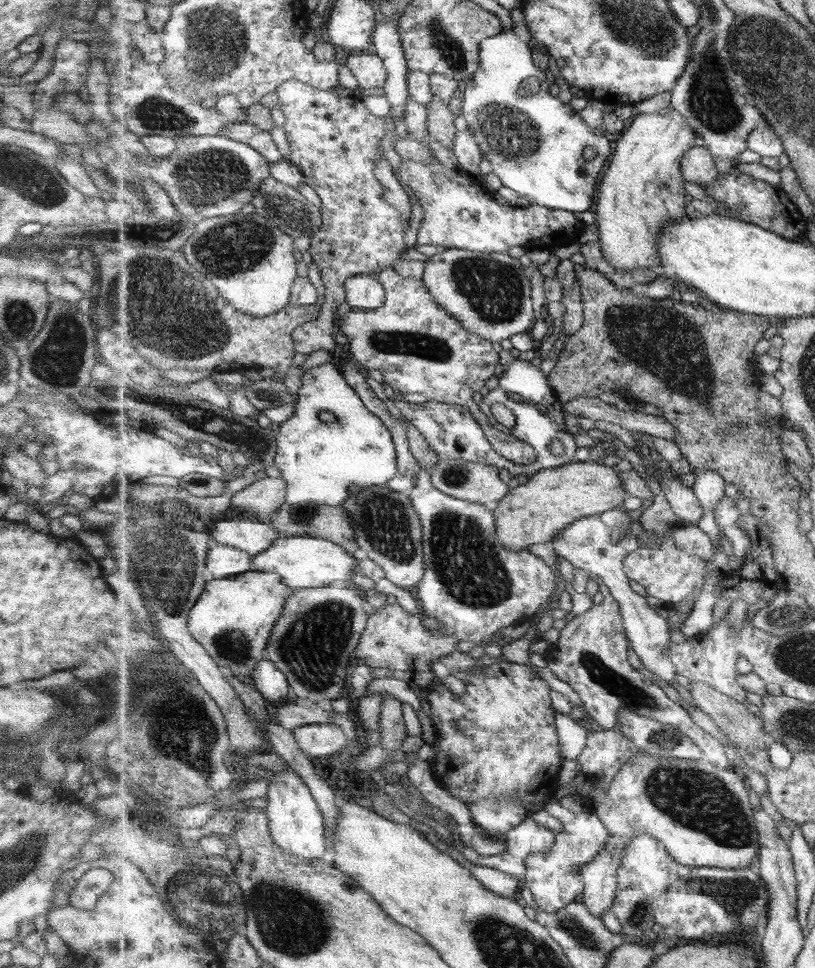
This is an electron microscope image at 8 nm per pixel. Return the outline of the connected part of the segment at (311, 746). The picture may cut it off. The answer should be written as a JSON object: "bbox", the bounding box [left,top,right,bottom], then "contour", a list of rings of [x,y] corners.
{"bbox":[293,724,353,758],"contour":[[[313,724],[304,725],[293,730],[296,737],[298,746],[308,755],[314,758],[327,758],[328,756],[335,756],[341,754],[343,750],[348,748],[352,753],[353,751],[348,745],[347,736],[343,734],[343,730],[337,724]]]}

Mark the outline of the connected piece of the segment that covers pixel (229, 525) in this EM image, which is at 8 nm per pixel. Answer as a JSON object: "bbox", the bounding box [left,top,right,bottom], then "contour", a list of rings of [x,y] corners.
{"bbox":[209,517,280,557],"contour":[[[249,517],[247,520],[226,520],[223,518],[215,526],[215,530],[209,533],[213,534],[212,536],[218,543],[229,544],[233,548],[241,548],[245,552],[251,553],[253,557],[265,552],[280,537],[280,533],[275,526],[256,520],[254,517]]]}

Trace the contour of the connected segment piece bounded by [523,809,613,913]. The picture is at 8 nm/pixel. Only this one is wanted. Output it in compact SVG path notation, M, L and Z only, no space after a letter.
M591 809L588 812L563 812L564 830L561 834L555 834L555 846L551 852L545 855L531 854L527 858L527 872L523 879L534 893L535 900L545 912L554 913L559 909L565 908L571 904L579 894L583 893L583 881L579 876L573 874L573 866L582 866L589 864L591 860L597 858L607 842L609 842L613 833L607 831L607 826L599 817L598 812Z

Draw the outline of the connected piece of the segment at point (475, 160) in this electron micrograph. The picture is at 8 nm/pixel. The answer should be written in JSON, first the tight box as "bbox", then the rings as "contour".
{"bbox":[453,128,485,179],"contour":[[[468,128],[466,131],[459,131],[454,143],[453,153],[458,160],[459,168],[477,179],[481,178],[481,168],[479,166],[485,160],[485,157],[475,135]]]}

